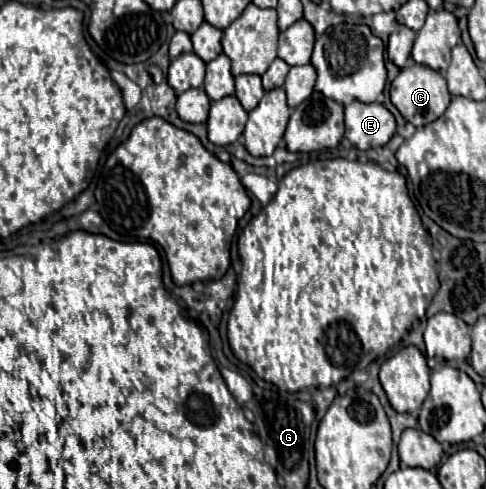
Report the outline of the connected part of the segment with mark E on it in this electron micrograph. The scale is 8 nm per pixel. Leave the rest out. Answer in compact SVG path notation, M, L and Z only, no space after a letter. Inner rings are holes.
M353 101L345 107L345 137L361 151L371 147L383 147L395 135L395 117L381 103L359 103Z

